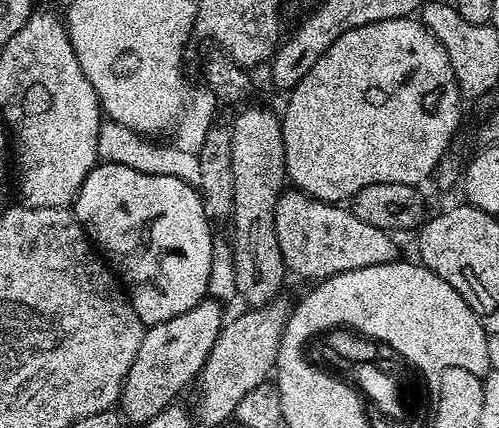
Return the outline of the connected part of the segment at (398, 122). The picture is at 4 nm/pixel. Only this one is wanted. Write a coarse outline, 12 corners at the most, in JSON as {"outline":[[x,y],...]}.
{"outline":[[421,19],[340,34],[289,89],[289,183],[421,185],[462,108]]}

